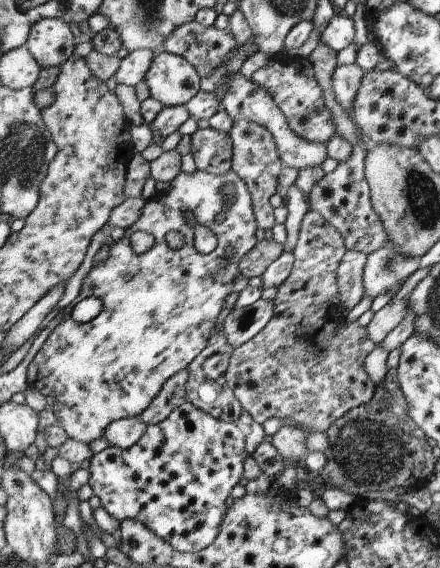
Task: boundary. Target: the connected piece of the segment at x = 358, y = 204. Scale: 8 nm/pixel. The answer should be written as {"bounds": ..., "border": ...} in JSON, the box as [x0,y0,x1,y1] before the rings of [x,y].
{"bounds":[307,133,389,254],"border":[[[360,133],[358,144],[353,146],[350,158],[339,164],[336,170],[325,174],[325,177],[314,186],[307,200],[309,210],[316,210],[332,226],[337,227],[345,237],[345,244],[349,250],[358,250],[364,254],[373,253],[388,244],[389,233],[385,223],[381,221],[380,215],[372,203],[372,188],[365,177],[365,161],[368,159],[370,143],[365,135]]]}

